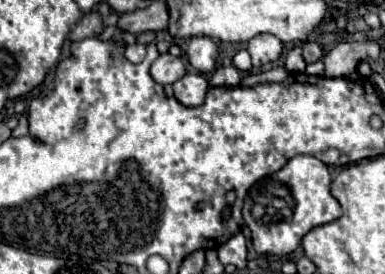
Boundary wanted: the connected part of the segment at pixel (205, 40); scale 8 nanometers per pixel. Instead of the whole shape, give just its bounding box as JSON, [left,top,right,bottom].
[187,37,219,73]

